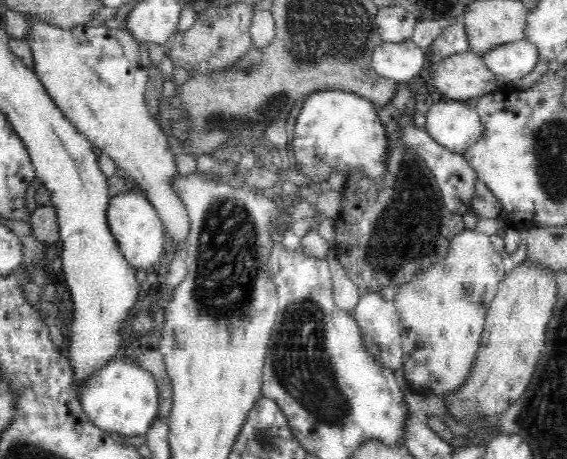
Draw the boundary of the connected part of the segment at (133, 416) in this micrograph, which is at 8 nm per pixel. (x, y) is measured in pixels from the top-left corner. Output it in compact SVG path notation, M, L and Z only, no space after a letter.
M135 360L133 362L109 362L101 370L95 370L78 395L83 411L89 420L101 430L115 436L135 436L146 434L158 417L160 394L158 382L153 375Z

